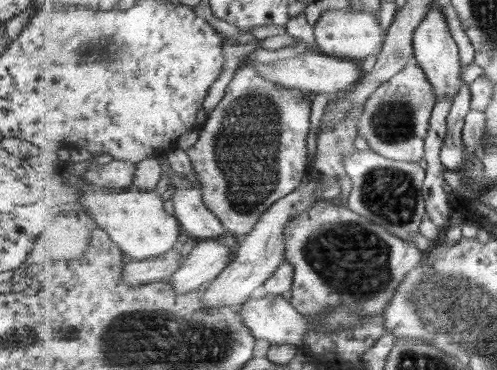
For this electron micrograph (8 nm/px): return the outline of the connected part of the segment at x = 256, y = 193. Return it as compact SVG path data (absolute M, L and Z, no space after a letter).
M244 62L237 69L222 101L211 111L200 128L199 140L187 150L194 166L205 205L225 224L235 240L245 237L261 215L280 199L297 191L305 182L308 163L308 133L310 133L312 100L308 93L299 89L285 88L267 80L251 65Z

